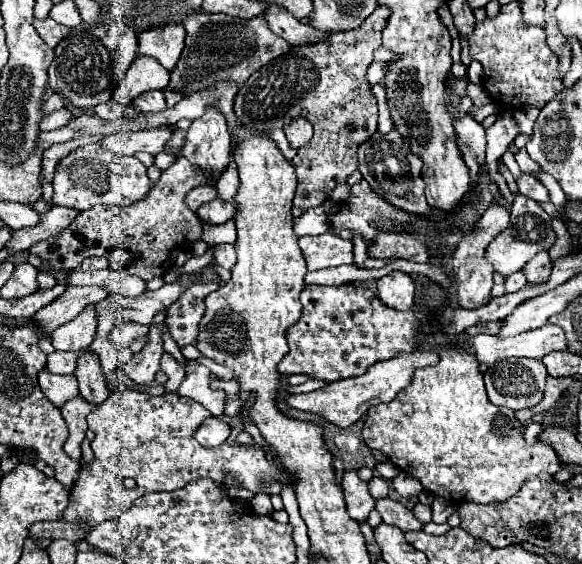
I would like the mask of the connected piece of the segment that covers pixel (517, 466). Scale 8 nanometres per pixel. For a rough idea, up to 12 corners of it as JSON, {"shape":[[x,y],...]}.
{"shape":[[415,303],[421,349],[363,439],[451,503],[507,501],[561,463],[487,399],[467,333],[431,329]]}

